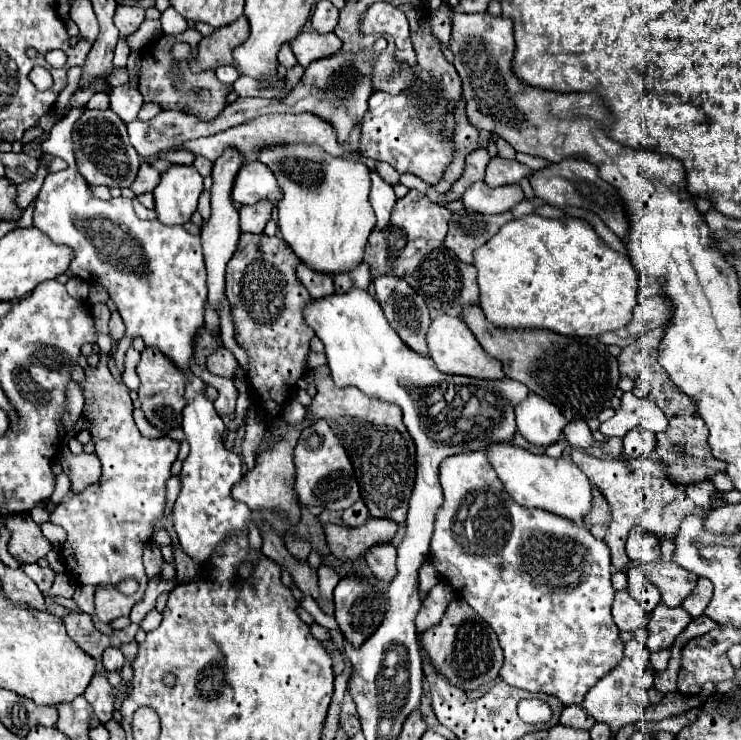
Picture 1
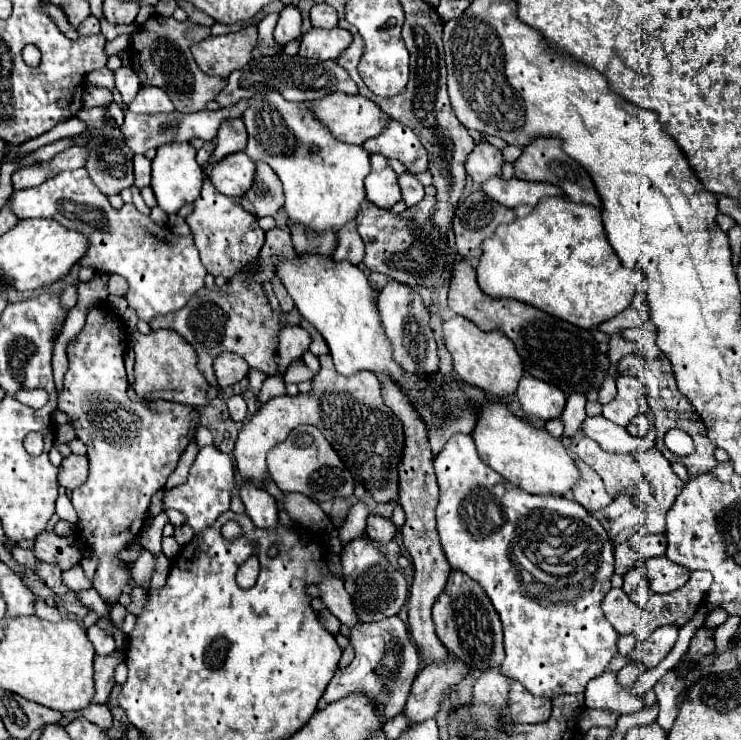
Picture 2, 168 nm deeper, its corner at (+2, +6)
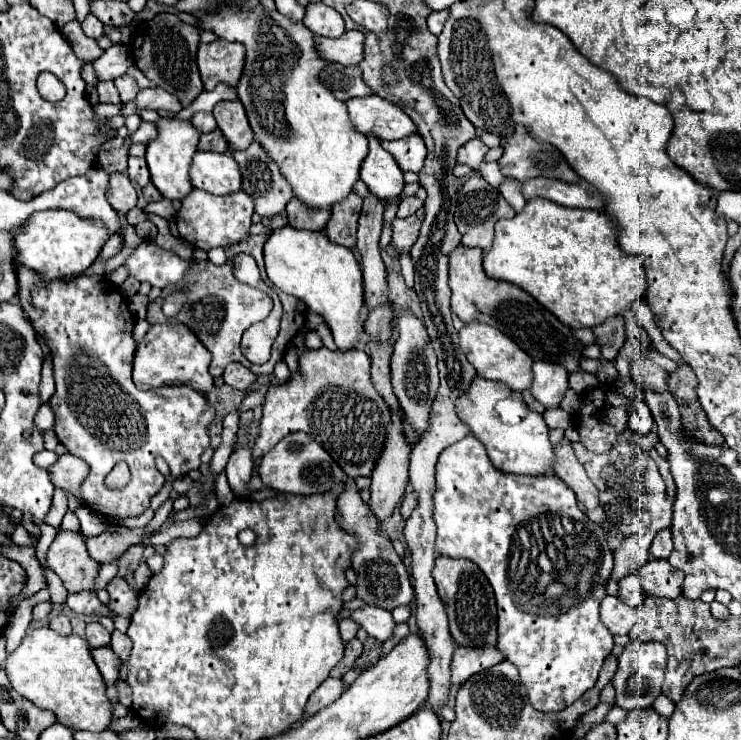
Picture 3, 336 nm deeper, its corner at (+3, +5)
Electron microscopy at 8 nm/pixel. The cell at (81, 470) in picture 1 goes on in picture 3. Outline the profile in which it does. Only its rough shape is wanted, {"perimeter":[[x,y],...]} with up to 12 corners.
{"perimeter":[[64,453],[48,469],[54,487],[78,497],[88,463]]}

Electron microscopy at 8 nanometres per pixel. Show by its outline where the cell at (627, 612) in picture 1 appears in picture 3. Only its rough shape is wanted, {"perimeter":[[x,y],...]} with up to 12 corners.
{"perimeter":[[606,595],[600,621],[612,635],[628,635],[636,609]]}

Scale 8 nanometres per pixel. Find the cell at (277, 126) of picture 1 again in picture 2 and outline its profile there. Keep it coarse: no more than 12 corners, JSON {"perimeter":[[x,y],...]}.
{"perimeter":[[333,92],[307,110],[341,142],[363,144],[385,128],[375,102]]}

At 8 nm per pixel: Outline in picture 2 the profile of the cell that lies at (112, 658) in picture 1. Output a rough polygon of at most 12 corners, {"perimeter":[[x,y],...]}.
{"perimeter":[[97,626],[87,628],[97,654],[107,656],[115,652],[113,636]]}

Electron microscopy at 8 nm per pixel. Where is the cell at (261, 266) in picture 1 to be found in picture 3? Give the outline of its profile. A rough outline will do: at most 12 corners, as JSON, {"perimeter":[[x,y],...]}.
{"perimeter":[[192,189],[176,223],[208,251],[246,239],[254,201]]}

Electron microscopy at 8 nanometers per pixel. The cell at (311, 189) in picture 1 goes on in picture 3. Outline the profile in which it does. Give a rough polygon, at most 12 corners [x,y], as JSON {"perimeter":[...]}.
{"perimeter":[[264,5],[198,27],[246,47],[254,139],[310,207],[342,201],[368,139],[318,75],[314,33]]}

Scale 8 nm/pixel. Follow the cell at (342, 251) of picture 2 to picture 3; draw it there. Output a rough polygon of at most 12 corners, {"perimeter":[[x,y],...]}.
{"perimeter":[[354,191],[332,207],[326,235],[354,247],[362,199]]}

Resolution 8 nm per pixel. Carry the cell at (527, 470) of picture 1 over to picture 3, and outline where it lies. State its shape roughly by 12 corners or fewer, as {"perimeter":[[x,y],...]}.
{"perimeter":[[474,377],[458,417],[496,469],[554,473],[540,413]]}

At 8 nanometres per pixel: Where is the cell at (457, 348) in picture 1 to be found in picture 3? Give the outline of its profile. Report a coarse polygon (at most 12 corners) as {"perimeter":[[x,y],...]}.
{"perimeter":[[468,323],[460,347],[480,377],[532,385],[532,357],[498,329]]}

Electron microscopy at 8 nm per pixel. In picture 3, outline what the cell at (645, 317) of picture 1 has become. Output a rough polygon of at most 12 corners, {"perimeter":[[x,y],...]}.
{"perimeter":[[622,315],[594,327],[602,357],[612,361],[626,339]]}

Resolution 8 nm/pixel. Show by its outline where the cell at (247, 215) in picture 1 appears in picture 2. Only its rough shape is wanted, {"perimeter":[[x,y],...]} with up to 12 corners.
{"perimeter":[[257,162],[247,192],[257,218],[273,216],[283,204],[281,182]]}

